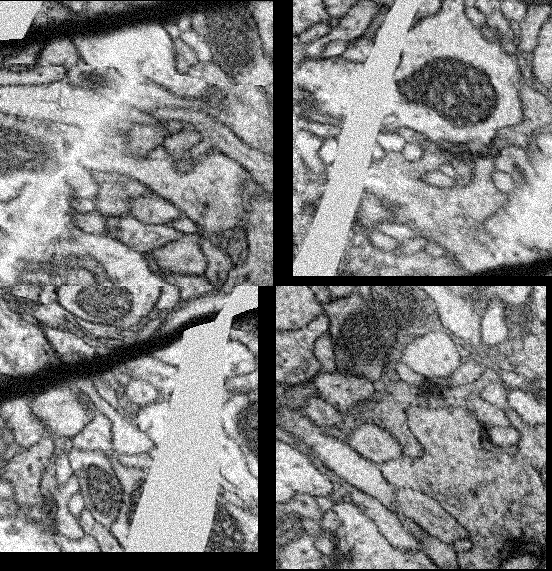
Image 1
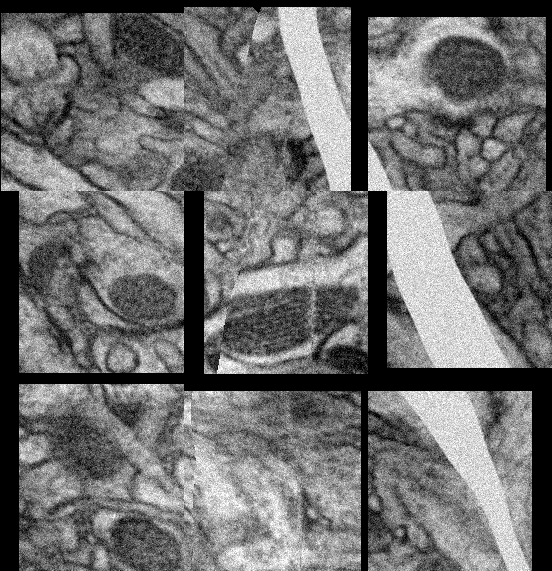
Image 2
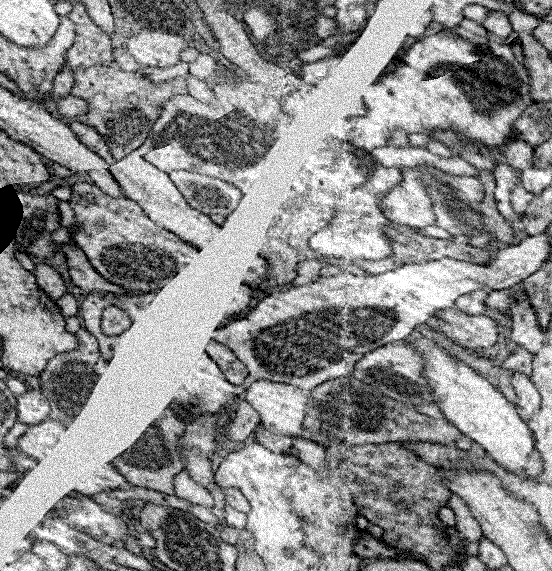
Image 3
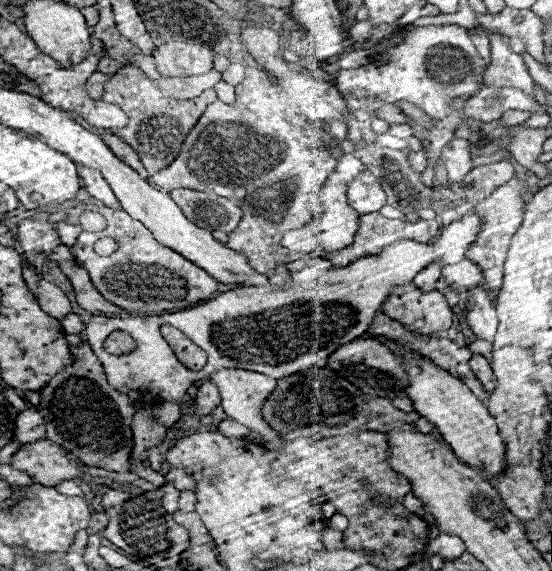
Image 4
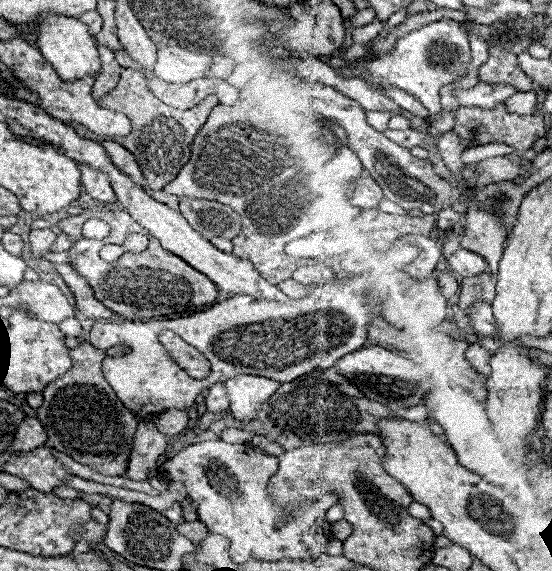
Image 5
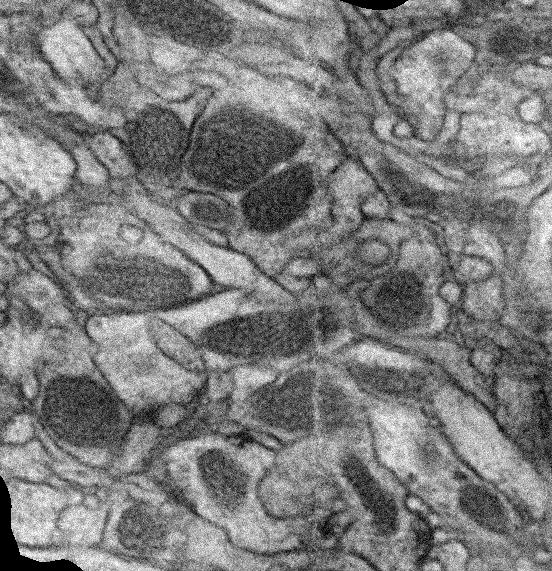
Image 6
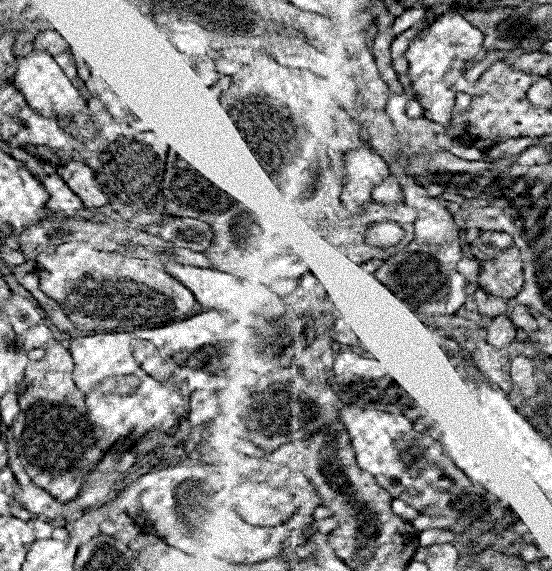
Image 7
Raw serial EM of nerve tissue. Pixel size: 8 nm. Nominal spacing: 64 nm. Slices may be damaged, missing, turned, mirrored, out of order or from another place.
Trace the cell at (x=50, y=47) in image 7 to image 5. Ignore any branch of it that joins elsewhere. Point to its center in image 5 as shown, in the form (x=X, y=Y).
(x=92, y=19)

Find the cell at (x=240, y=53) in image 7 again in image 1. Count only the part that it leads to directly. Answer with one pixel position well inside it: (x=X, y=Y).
(x=496, y=395)

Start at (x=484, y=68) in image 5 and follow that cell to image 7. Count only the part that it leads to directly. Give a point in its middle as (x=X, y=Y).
(x=500, y=112)

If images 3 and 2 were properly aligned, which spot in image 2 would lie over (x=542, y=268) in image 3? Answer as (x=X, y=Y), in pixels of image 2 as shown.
(x=530, y=204)

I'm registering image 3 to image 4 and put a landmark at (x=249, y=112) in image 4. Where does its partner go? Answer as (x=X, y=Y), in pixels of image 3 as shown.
(x=215, y=103)

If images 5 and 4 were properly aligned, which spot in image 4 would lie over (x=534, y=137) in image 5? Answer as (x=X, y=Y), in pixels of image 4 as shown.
(x=538, y=144)

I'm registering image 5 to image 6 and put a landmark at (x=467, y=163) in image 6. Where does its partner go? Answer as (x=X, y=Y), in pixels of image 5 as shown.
(x=463, y=156)

